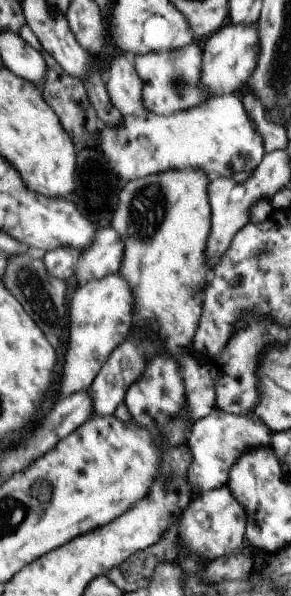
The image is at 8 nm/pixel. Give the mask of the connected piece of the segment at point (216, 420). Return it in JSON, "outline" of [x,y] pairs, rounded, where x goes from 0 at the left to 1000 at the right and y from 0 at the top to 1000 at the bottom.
{"outline":[[[735,685],[663,710],[643,728],[639,748],[653,760],[653,775],[632,802],[646,822],[680,834],[729,820],[766,817],[814,768],[869,748],[924,750],[931,732],[918,715],[866,690],[842,695],[801,690],[773,693]]]}

